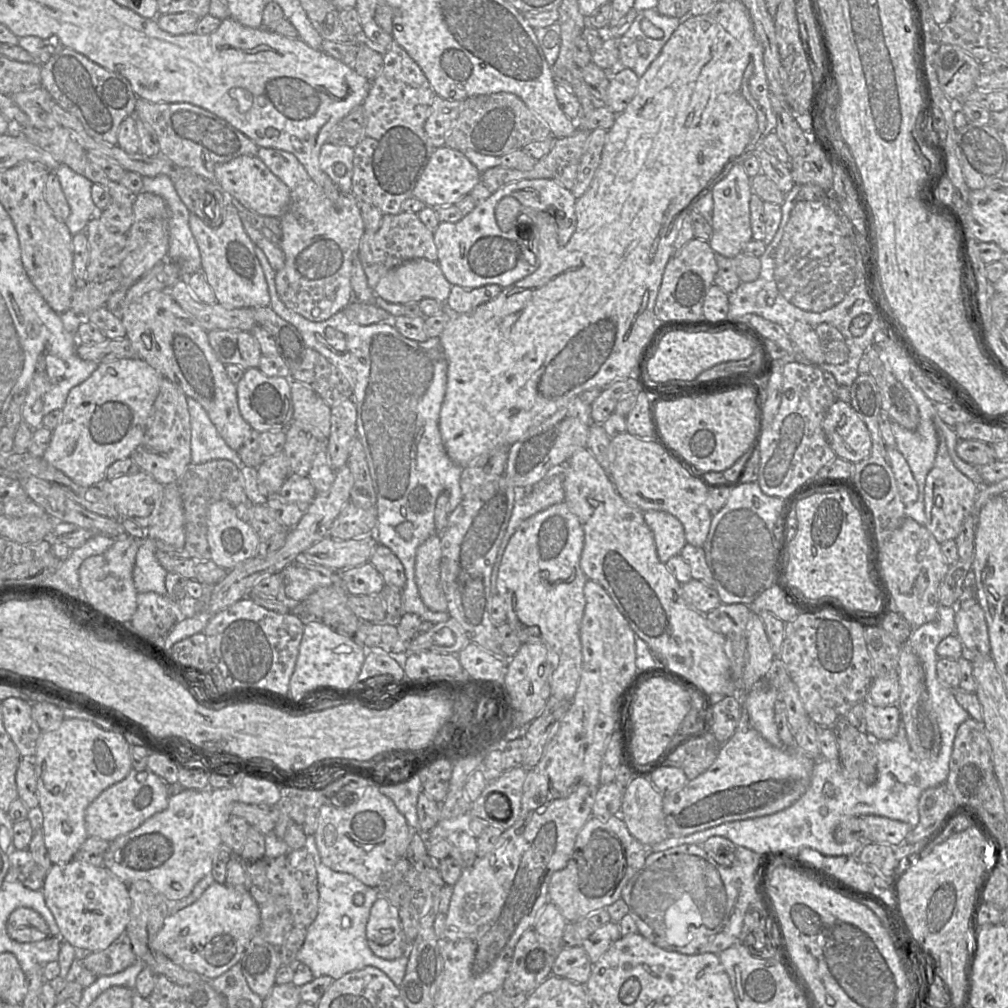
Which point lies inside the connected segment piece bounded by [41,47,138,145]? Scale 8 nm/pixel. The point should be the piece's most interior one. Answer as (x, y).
(101, 99)

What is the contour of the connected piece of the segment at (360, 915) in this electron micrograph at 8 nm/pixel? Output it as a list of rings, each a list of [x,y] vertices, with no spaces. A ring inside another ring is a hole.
[[[308,835],[305,848],[313,857],[318,877],[318,914],[306,929],[306,936],[296,960],[307,965],[314,977],[327,975],[334,980],[348,972],[373,966],[383,971],[397,986],[406,973],[408,955],[386,960],[376,956],[368,946],[366,925],[370,910],[379,898],[376,888],[368,887],[351,874],[336,872],[325,866],[316,846],[315,837]]]

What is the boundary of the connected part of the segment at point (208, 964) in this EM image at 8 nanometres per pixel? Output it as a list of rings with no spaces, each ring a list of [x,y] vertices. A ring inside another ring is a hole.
[[[213,881],[195,902],[165,918],[153,948],[182,968],[213,980],[239,963],[259,925],[260,905],[246,887]]]

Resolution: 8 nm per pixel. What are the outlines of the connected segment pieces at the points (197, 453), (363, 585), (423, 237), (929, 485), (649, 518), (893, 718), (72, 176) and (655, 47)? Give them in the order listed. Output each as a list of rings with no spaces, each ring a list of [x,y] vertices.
[[[187,398],[191,425],[191,463],[202,464],[210,460],[226,459],[239,469],[246,466],[217,432],[205,409],[193,398]]]
[[[370,562],[340,573],[343,587],[349,595],[377,595],[385,587],[383,577]]]
[[[416,213],[384,214],[379,229],[374,232],[364,232],[361,237],[358,258],[366,274],[368,285],[374,289],[378,281],[392,268],[415,258],[425,258],[437,262],[437,247],[433,238],[433,231],[429,230]]]
[[[940,436],[933,467],[928,472],[923,488],[925,526],[940,544],[955,540],[965,518],[973,513],[979,487],[954,466],[948,453],[945,438]]]
[[[646,511],[644,520],[653,533],[657,555],[661,562],[666,563],[671,557],[679,555],[687,544],[682,523],[673,515],[663,511]]]
[[[868,701],[864,706],[864,731],[875,740],[891,740],[896,736],[901,725],[898,705],[875,707]]]
[[[60,164],[51,172],[57,175],[70,207],[65,224],[72,235],[85,232],[88,222],[93,217],[100,217],[101,214],[101,210],[95,206],[91,197],[93,183],[65,164]]]
[[[640,11],[629,27],[619,38],[619,64],[629,68],[641,77],[650,64],[660,54],[668,39],[648,37],[641,28],[643,13]]]

